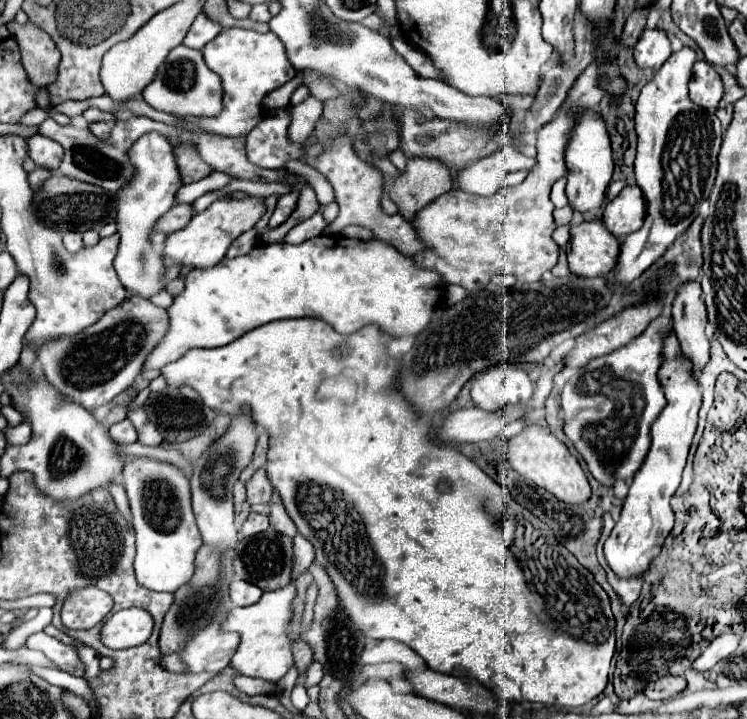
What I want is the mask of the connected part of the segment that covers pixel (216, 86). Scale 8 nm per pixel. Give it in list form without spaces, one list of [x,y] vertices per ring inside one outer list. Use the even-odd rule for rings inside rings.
[[[178,45],[170,51],[166,63],[162,63],[158,75],[154,77],[154,83],[150,83],[146,91],[142,91],[142,97],[150,107],[176,117],[214,117],[222,113],[220,77],[208,69],[200,51],[184,45]]]

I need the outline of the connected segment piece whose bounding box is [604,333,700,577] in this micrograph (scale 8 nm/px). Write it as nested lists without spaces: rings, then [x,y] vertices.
[[[674,333],[666,337],[666,365],[658,371],[664,385],[668,405],[662,409],[658,419],[652,425],[652,447],[646,455],[644,465],[634,475],[628,497],[624,501],[620,519],[612,529],[608,541],[604,543],[604,555],[608,565],[618,577],[634,577],[646,573],[650,561],[658,555],[664,537],[674,525],[674,513],[670,509],[670,499],[680,485],[680,477],[686,465],[686,457],[696,433],[698,409],[700,409],[700,389],[694,375],[690,375],[690,363],[682,357],[678,339]]]

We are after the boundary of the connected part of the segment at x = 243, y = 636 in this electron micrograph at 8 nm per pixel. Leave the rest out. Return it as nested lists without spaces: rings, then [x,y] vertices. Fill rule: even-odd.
[[[284,587],[274,593],[264,593],[262,599],[250,607],[232,607],[222,621],[222,631],[234,631],[240,635],[240,645],[230,661],[230,667],[240,675],[266,679],[270,683],[280,681],[294,665],[294,655],[290,651],[290,641],[286,627],[290,623],[290,603],[294,599],[296,587]]]

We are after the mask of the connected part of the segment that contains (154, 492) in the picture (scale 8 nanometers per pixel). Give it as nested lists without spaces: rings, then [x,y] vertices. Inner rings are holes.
[[[132,459],[124,471],[124,487],[130,499],[132,525],[136,529],[136,579],[152,591],[174,593],[194,573],[194,555],[202,545],[190,507],[190,483],[166,463]]]

